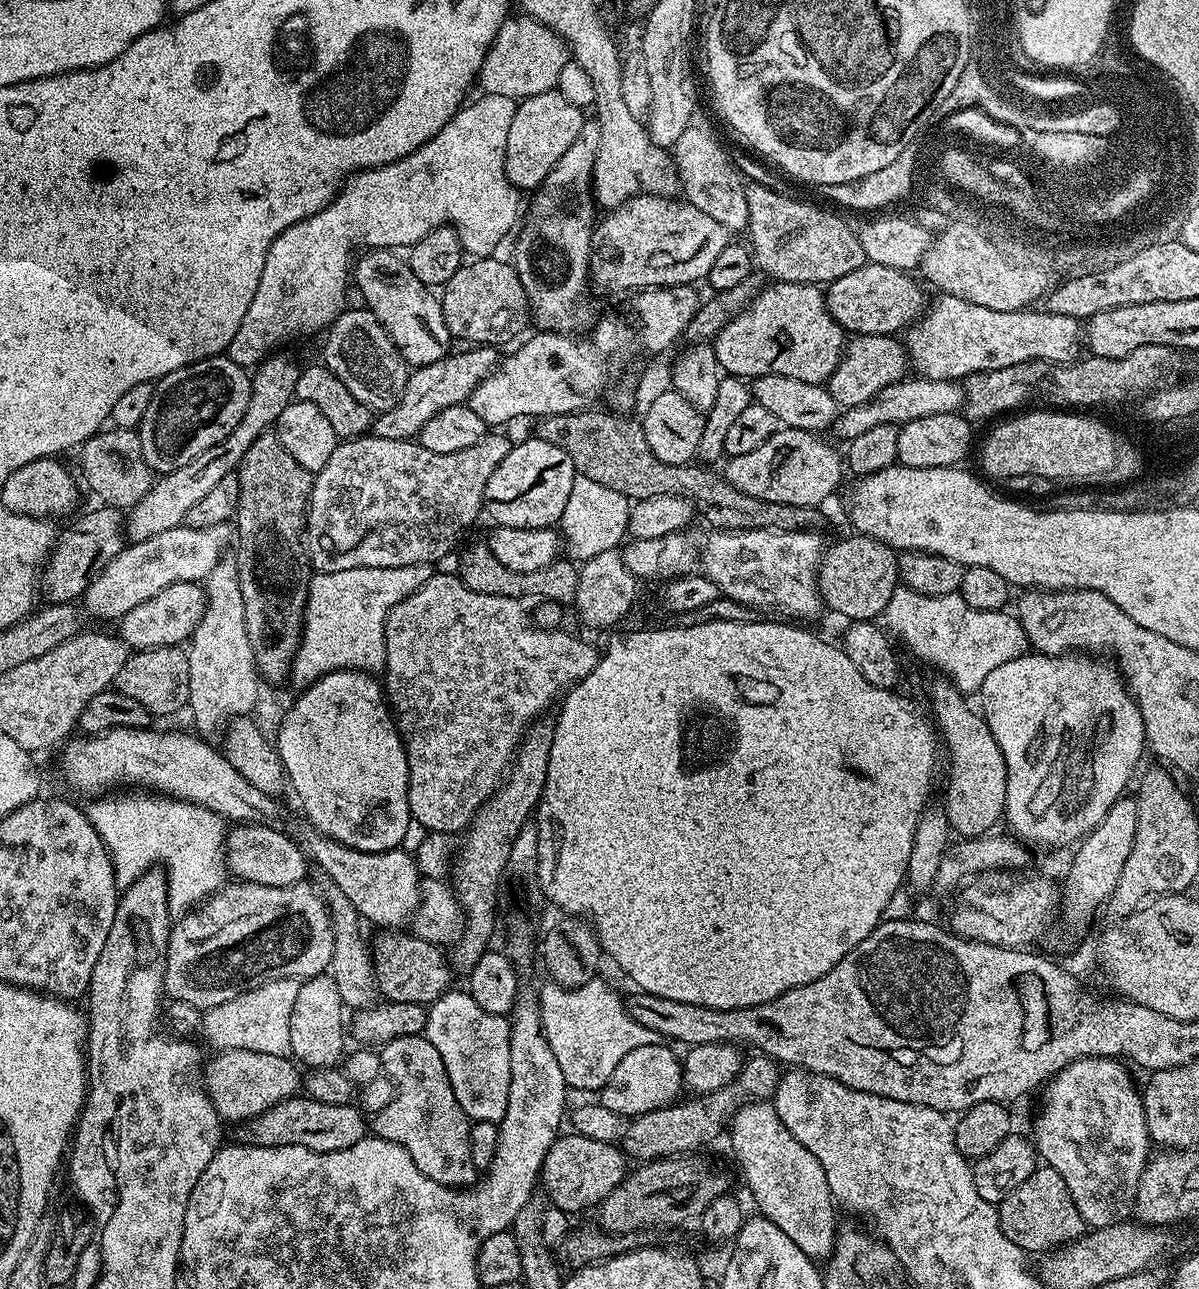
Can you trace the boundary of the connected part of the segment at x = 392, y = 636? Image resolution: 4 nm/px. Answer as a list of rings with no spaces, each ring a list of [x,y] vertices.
[[[437,571],[426,583],[421,586],[418,590],[414,590],[414,594],[410,594],[402,602],[398,602],[390,610],[390,614],[386,618],[384,623],[384,666],[383,666],[383,683],[386,685],[386,699],[394,713],[394,719],[396,722],[396,729],[400,731],[400,738],[408,755],[408,801],[410,802],[410,810],[412,811],[412,819],[418,825],[421,824],[424,830],[428,832],[446,832],[449,834],[463,833],[465,829],[471,825],[473,818],[476,817],[476,811],[481,808],[491,798],[496,789],[500,787],[500,781],[503,780],[505,772],[508,771],[510,765],[513,763],[516,750],[520,747],[521,740],[524,739],[524,733],[532,727],[533,723],[541,719],[540,716],[552,703],[557,703],[558,697],[565,690],[572,687],[572,685],[578,683],[582,678],[586,678],[586,674],[590,674],[590,670],[594,670],[596,663],[600,661],[601,653],[596,652],[596,648],[592,644],[587,644],[584,640],[579,640],[576,636],[571,636],[570,633],[564,632],[565,630],[548,631],[546,629],[537,628],[533,623],[533,617],[530,615],[529,609],[524,609],[525,605],[519,600],[515,600],[512,597],[498,597],[495,594],[480,594],[475,590],[470,590],[469,586],[463,584],[460,580],[459,575],[453,574],[452,576],[448,572]]]

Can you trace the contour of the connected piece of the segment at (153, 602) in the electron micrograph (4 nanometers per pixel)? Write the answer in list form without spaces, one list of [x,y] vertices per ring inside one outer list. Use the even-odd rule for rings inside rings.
[[[178,582],[166,586],[162,594],[154,594],[146,602],[134,606],[118,621],[118,635],[129,649],[171,648],[191,641],[198,622],[202,622],[202,614],[206,610],[207,598],[199,583]]]

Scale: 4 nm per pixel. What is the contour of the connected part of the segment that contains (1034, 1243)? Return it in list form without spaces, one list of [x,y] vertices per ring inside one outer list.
[[[1037,1166],[1022,1186],[1010,1190],[1010,1194],[1006,1194],[1004,1201],[998,1205],[998,1211],[1002,1234],[1006,1234],[1014,1246],[1029,1254],[1047,1254],[1065,1244],[1072,1244],[1086,1231],[1082,1214],[1078,1214],[1078,1206],[1074,1206],[1074,1198],[1066,1182],[1062,1182],[1062,1174],[1047,1166]]]

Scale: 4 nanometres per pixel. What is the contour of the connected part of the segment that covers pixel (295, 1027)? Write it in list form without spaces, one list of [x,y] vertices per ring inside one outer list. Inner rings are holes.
[[[331,975],[305,979],[298,990],[294,1009],[290,1016],[291,1055],[307,1069],[335,1067],[345,1055],[344,1032],[346,1036],[346,1012],[341,1002],[341,995]]]

